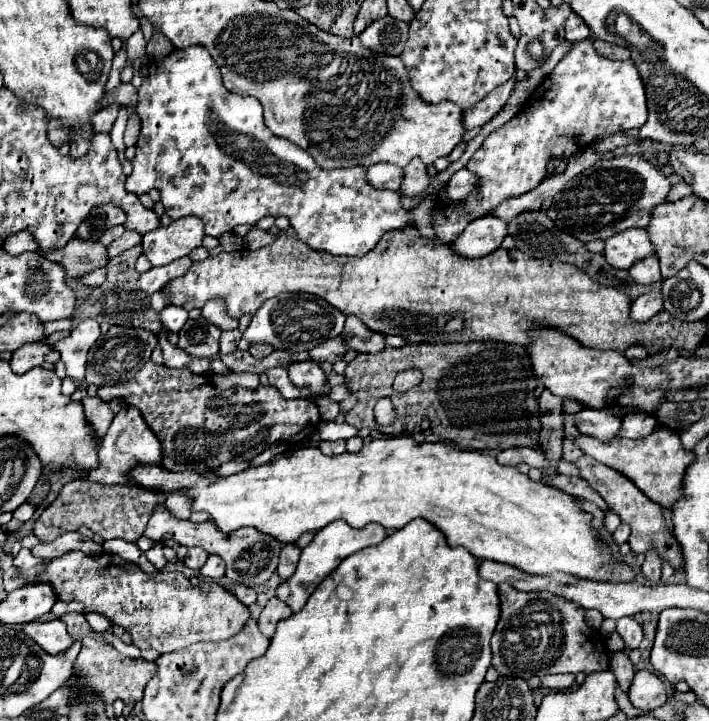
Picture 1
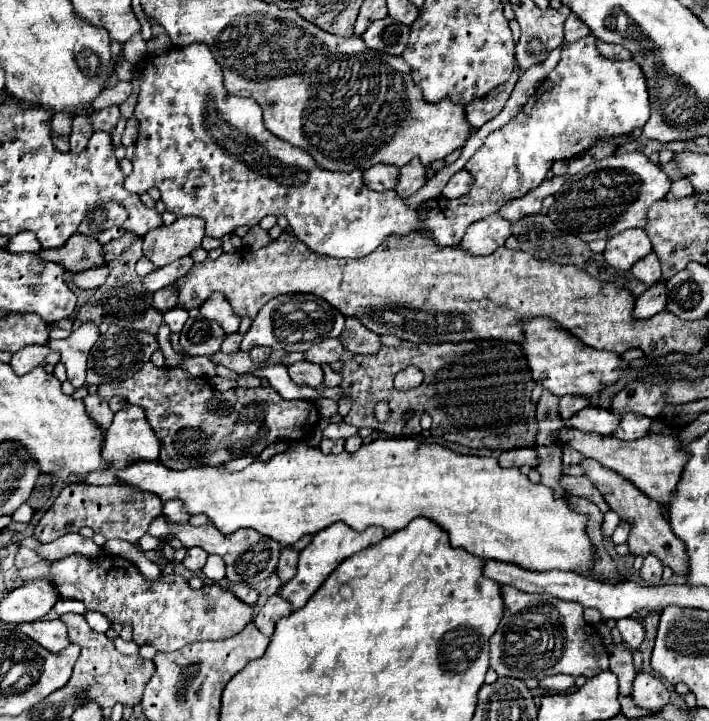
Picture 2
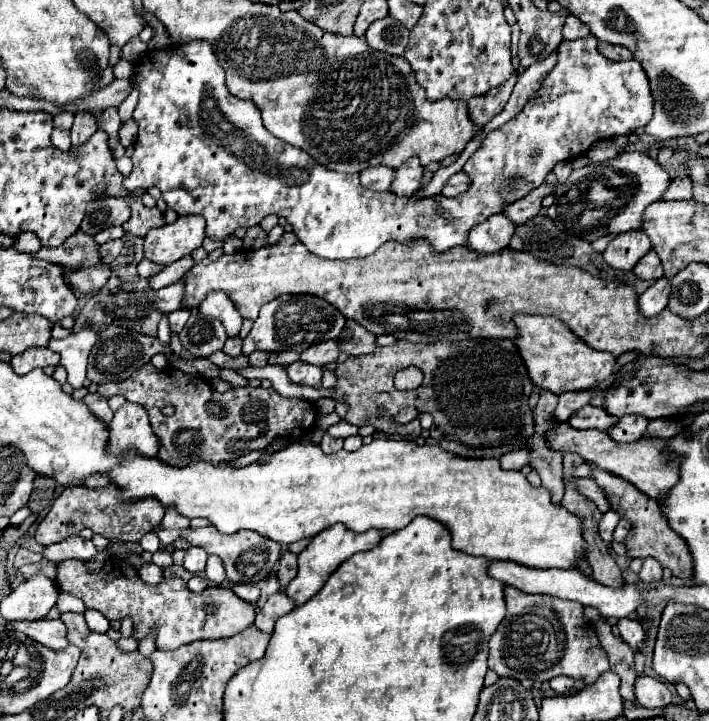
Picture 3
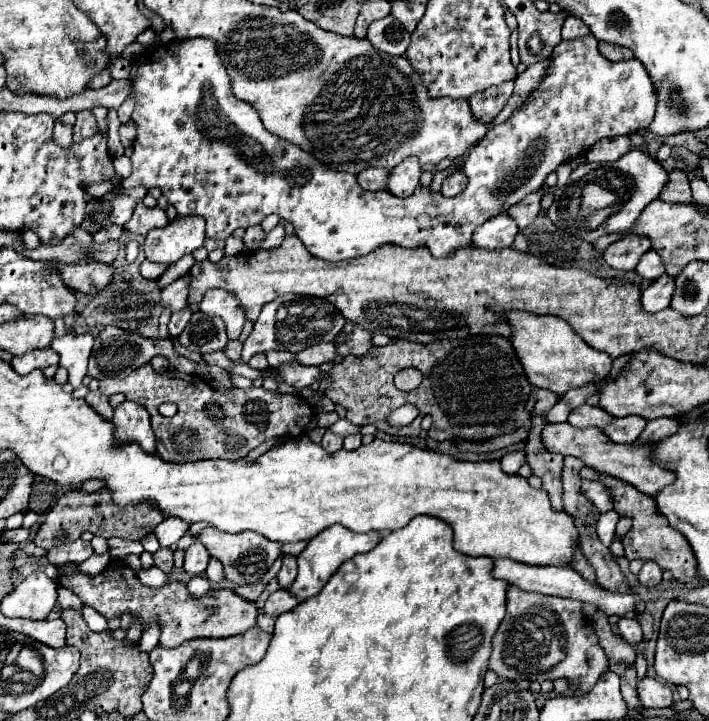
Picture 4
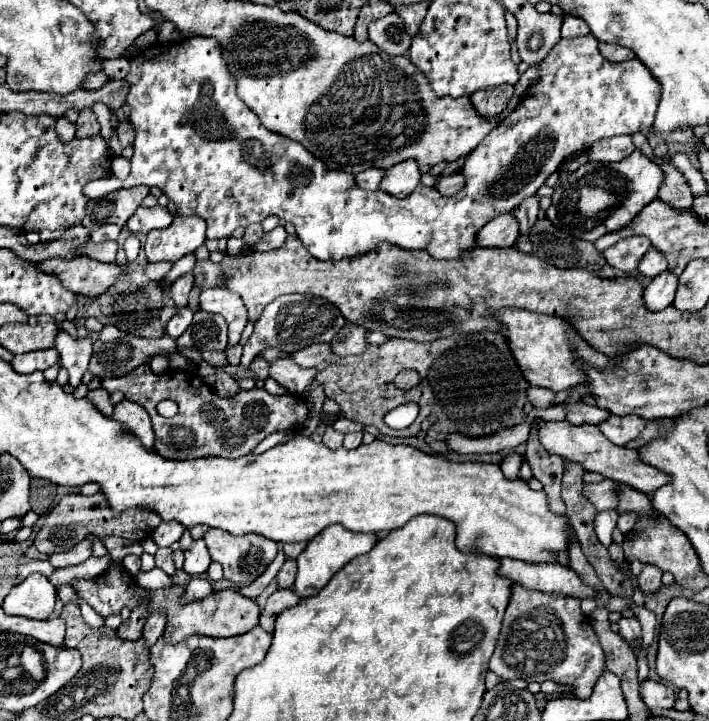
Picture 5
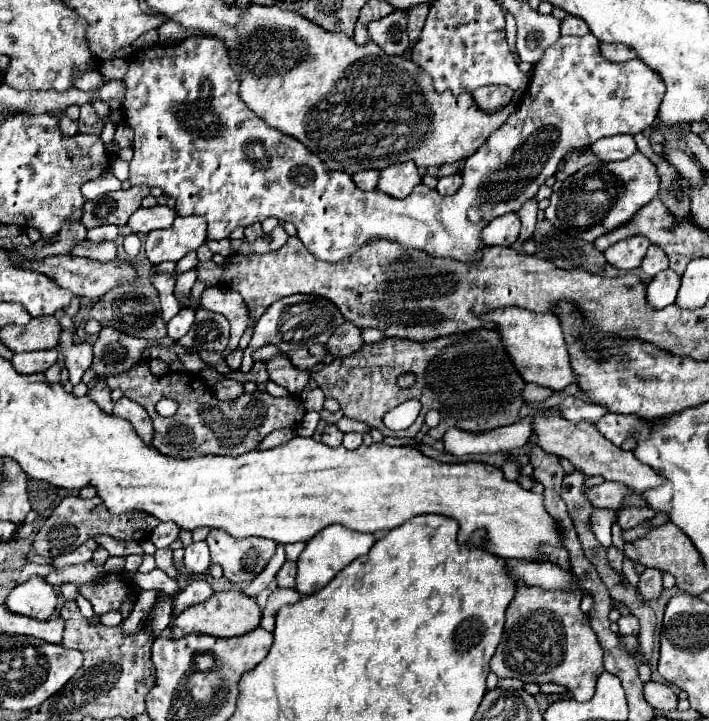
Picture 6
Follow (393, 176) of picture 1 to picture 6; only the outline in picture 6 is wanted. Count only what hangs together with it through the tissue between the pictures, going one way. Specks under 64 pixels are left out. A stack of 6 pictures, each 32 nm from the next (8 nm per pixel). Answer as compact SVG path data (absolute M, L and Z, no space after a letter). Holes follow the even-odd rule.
M364 170L364 172L354 174L352 178L360 190L374 190L378 182L378 170Z

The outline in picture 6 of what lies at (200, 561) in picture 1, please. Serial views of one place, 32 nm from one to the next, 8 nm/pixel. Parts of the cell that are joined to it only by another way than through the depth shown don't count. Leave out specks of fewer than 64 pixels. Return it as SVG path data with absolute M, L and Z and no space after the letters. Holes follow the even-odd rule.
M192 542L184 548L184 564L190 572L202 574L210 566L210 554L206 542Z

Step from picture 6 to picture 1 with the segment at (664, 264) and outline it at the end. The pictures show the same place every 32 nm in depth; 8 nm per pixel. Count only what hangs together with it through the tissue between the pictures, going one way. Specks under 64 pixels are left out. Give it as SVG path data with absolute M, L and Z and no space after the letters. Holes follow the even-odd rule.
M648 256L648 260L636 262L628 272L630 272L630 276L638 284L644 284L644 286L652 286L652 284L656 284L656 282L662 280L660 266L658 266L658 258L656 256Z

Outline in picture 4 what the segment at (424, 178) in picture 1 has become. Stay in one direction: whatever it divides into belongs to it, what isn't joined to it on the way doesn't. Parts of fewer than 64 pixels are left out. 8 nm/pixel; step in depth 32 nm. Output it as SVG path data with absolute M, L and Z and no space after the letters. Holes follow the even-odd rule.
M408 158L402 164L398 164L396 168L390 170L392 176L388 176L388 192L392 192L398 198L406 198L410 196L416 186L420 184L420 164L416 162L416 158Z

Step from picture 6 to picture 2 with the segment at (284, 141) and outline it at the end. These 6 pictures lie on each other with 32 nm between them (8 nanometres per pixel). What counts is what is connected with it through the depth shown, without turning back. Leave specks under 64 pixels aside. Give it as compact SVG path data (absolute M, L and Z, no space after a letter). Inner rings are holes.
M590 34L586 38L580 38L576 42L564 42L562 46L562 56L560 56L560 62L558 66L546 76L546 80L540 84L540 88L536 90L534 94L534 100L528 100L528 104L522 108L522 112L518 112L516 118L512 118L506 126L502 126L500 130L492 132L482 148L466 162L464 170L468 170L472 176L474 176L474 184L470 188L468 194L460 196L454 200L447 199L444 196L438 196L436 198L420 204L418 208L410 208L406 206L404 198L400 198L396 192L392 190L386 190L386 192L374 192L370 190L368 186L364 186L362 182L362 172L360 170L354 170L354 172L328 172L324 168L320 168L312 156L308 152L304 152L302 148L296 148L292 144L288 144L286 140L280 140L276 136L272 136L272 132L266 130L264 122L262 122L262 110L260 106L252 100L252 98L240 98L240 96L232 96L226 92L224 88L224 74L222 74L222 68L216 64L216 58L212 56L208 44L188 44L188 48L170 48L168 52L162 52L162 54L148 54L142 62L142 68L140 68L140 94L138 94L138 104L136 104L136 110L134 110L134 116L138 118L140 122L140 136L136 140L136 152L132 156L132 164L134 164L134 170L132 174L124 180L124 188L128 192L134 192L134 194L144 194L146 190L150 190L152 186L158 188L162 192L162 200L166 204L166 210L168 212L174 212L176 216L200 216L206 220L206 236L210 238L222 238L226 234L232 234L234 228L238 226L254 226L258 224L264 216L268 214L274 214L274 216L286 216L294 234L316 254L322 254L322 256L332 256L332 258L364 258L368 256L370 252L374 252L382 242L384 238L388 238L390 234L394 236L408 236L412 232L426 232L438 248L446 248L446 246L458 246L462 236L464 236L464 230L478 222L478 220L484 220L486 216L494 214L500 210L500 206L508 200L514 200L514 198L520 198L524 194L528 194L530 190L534 190L536 186L540 186L546 178L546 172L550 170L550 166L556 162L556 160L570 160L578 154L584 154L596 140L604 140L604 138L614 138L614 136L624 136L624 134L630 134L632 130L636 128L642 128L646 122L648 122L648 116L650 116L650 96L648 96L648 86L646 86L646 80L644 80L644 74L640 70L640 66L634 62L634 60L626 60L626 62L616 62L616 60L608 60L604 56L600 56L596 52L596 38Z

